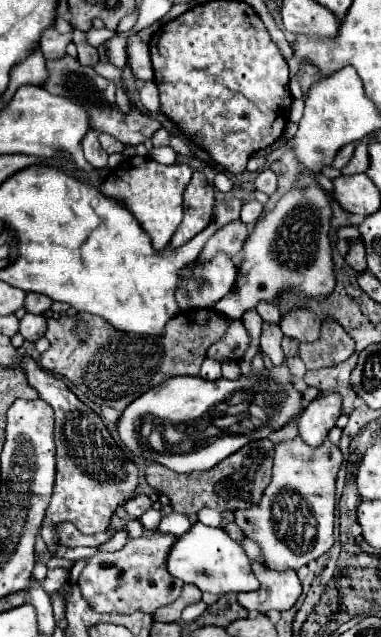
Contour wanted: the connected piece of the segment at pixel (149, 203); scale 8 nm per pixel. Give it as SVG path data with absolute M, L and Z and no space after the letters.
M150 156L126 158L118 168L114 168L100 184L104 196L116 198L126 208L132 210L140 226L152 240L156 250L164 250L174 236L178 224L182 222L182 192L192 178L192 168L186 164L160 164Z

